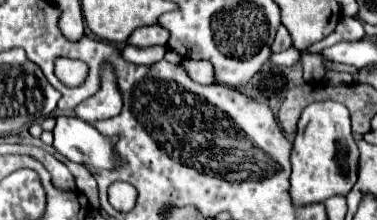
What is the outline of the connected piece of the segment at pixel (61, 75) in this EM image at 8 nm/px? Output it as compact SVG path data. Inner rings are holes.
M58 57L54 61L54 73L56 77L68 85L68 87L74 87L74 85L80 85L86 75L88 75L88 65L80 59L68 59L68 57Z

